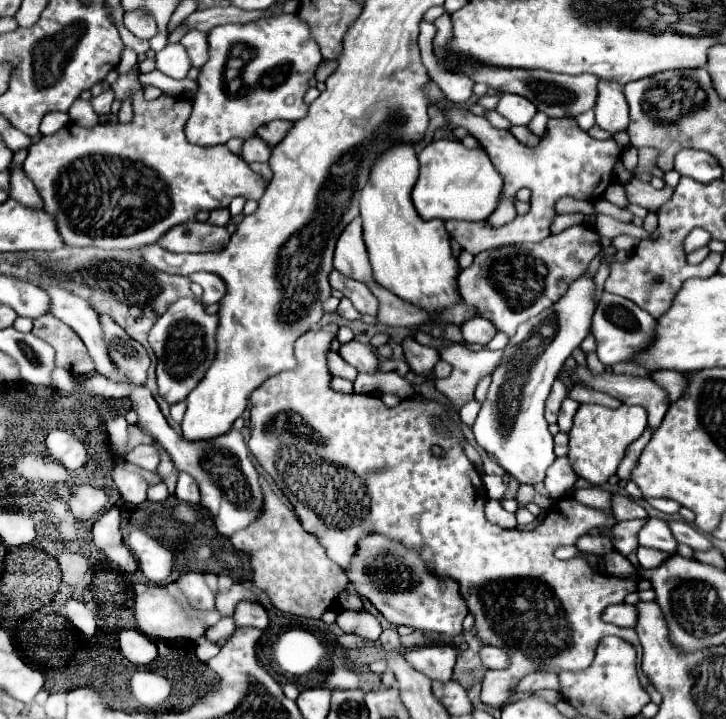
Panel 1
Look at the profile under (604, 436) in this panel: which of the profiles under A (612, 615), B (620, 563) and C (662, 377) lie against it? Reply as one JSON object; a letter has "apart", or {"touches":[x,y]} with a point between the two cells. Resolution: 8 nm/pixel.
{"A":"apart","B":"apart","C":"apart"}

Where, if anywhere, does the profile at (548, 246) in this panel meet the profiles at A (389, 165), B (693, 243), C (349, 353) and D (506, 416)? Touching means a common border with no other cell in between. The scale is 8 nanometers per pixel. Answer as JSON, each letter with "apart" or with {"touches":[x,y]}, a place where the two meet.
{"A":{"touches":[456,284]},"B":"apart","C":"apart","D":{"touches":[547,307]}}

